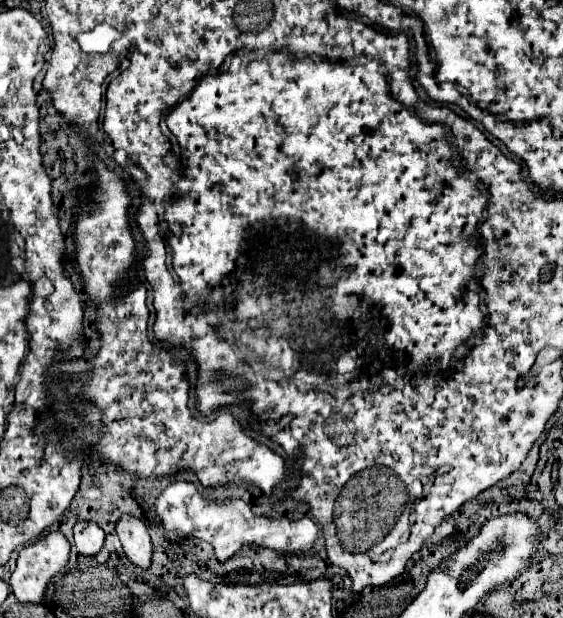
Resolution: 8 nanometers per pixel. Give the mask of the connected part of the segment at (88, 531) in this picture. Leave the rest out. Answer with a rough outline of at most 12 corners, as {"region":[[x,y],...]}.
{"region":[[96,522],[74,526],[80,554],[94,556],[104,544],[104,530]]}

